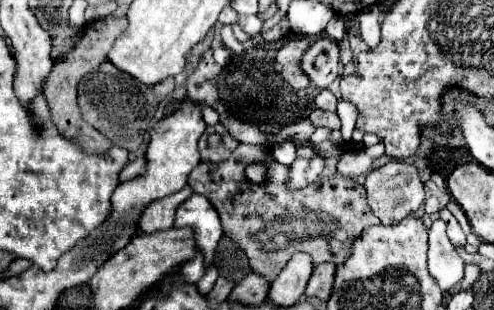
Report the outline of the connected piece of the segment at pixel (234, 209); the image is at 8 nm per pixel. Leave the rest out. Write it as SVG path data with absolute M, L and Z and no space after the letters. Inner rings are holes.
M239 143L229 159L221 163L199 163L189 175L193 193L205 195L217 209L223 235L239 245L249 257L251 269L267 281L273 281L297 251L311 255L313 265L325 261L341 265L349 257L351 245L363 229L377 225L375 215L371 215L365 203L363 185L355 179L321 177L305 189L289 191L285 189L285 175L285 165L267 161L259 145L245 143ZM255 159L267 163L267 183L263 187L255 187L255 183L245 177L245 167L255 163Z

